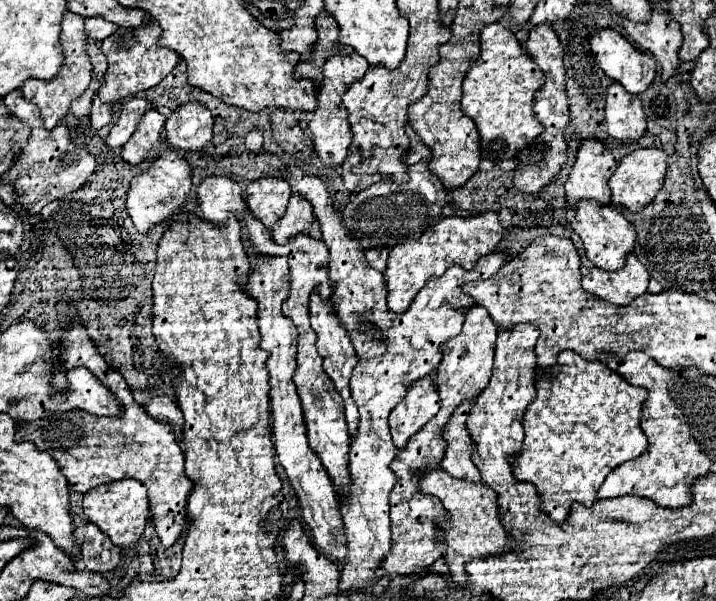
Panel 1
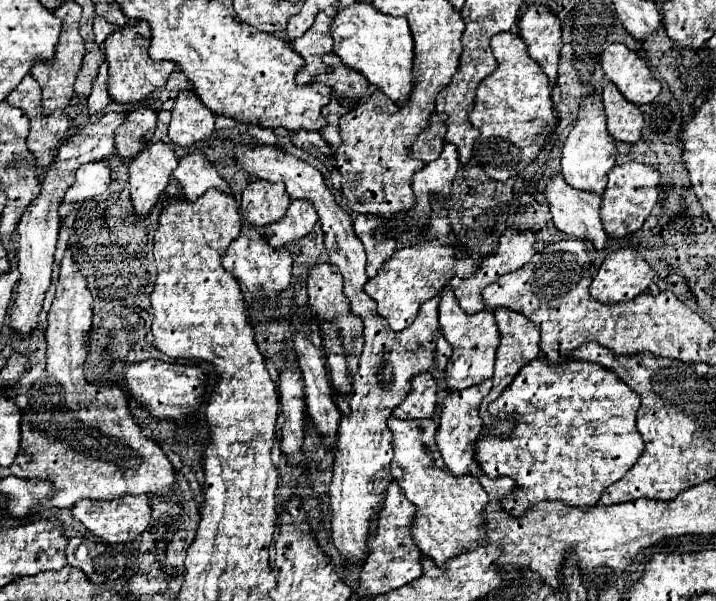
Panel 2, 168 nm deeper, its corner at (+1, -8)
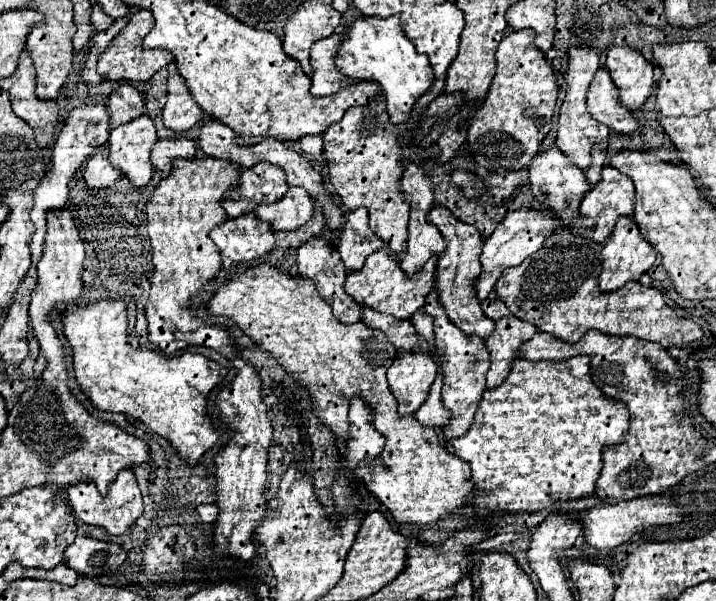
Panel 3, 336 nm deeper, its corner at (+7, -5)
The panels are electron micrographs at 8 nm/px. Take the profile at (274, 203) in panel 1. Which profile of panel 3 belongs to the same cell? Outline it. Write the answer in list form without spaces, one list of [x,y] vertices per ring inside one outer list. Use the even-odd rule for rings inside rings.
[[[260,162],[254,168],[242,170],[240,184],[224,200],[222,206],[230,218],[238,218],[250,210],[254,212],[260,204],[278,202],[286,192],[288,184],[282,168]]]

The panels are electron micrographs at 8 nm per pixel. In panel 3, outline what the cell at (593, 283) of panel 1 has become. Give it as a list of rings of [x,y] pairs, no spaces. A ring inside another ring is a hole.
[[[620,218],[616,222],[616,228],[612,236],[608,238],[608,244],[602,248],[602,274],[598,278],[598,286],[602,292],[614,292],[622,288],[630,280],[638,280],[648,268],[654,264],[656,250],[650,242],[644,240],[642,232],[638,232],[638,226],[630,218]]]

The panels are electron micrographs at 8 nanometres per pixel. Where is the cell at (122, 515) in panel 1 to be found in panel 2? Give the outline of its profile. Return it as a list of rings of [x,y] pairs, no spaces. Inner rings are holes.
[[[124,495],[110,501],[98,499],[80,499],[74,503],[72,513],[78,521],[84,523],[88,531],[92,531],[98,539],[106,543],[128,543],[134,541],[148,525],[150,525],[150,497],[148,495]]]

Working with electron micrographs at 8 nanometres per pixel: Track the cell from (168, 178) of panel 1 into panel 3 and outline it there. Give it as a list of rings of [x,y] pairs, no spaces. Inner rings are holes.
[[[148,116],[134,118],[114,128],[108,142],[110,164],[114,164],[114,168],[118,168],[132,182],[134,190],[144,188],[154,172],[150,162],[150,152],[158,142],[154,122]]]

